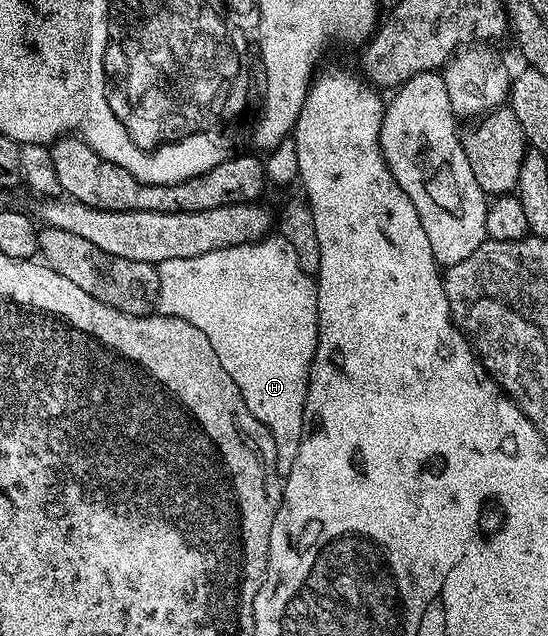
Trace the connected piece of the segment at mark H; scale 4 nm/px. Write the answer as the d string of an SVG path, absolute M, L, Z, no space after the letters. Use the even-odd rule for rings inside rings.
M266 235L260 239L251 240L244 245L232 245L219 251L211 251L207 255L195 255L191 259L167 259L157 265L159 275L159 295L157 300L164 316L183 319L186 325L199 327L205 336L205 341L211 343L213 356L219 359L222 370L235 383L239 396L244 400L248 411L254 415L258 422L271 431L274 441L275 455L277 456L277 472L284 475L291 471L291 463L295 463L295 455L299 451L301 432L303 431L303 407L305 396L309 390L309 369L313 366L313 356L317 350L317 283L316 280L303 267L299 267L299 255L295 255L295 247L287 243L287 239L280 235Z

